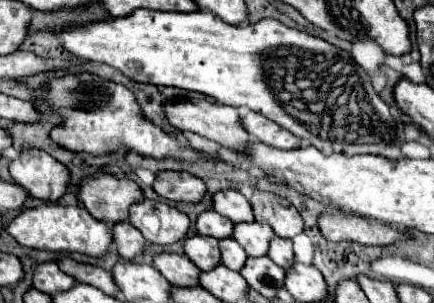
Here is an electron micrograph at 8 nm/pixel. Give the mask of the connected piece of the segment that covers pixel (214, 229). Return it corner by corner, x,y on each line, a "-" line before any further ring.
210,210
210,212
202,212
196,220
196,230
202,234
202,236
212,236
212,238
218,238
218,240
224,240
224,238
232,238
232,232
234,232
234,224
230,220
226,220
226,216

